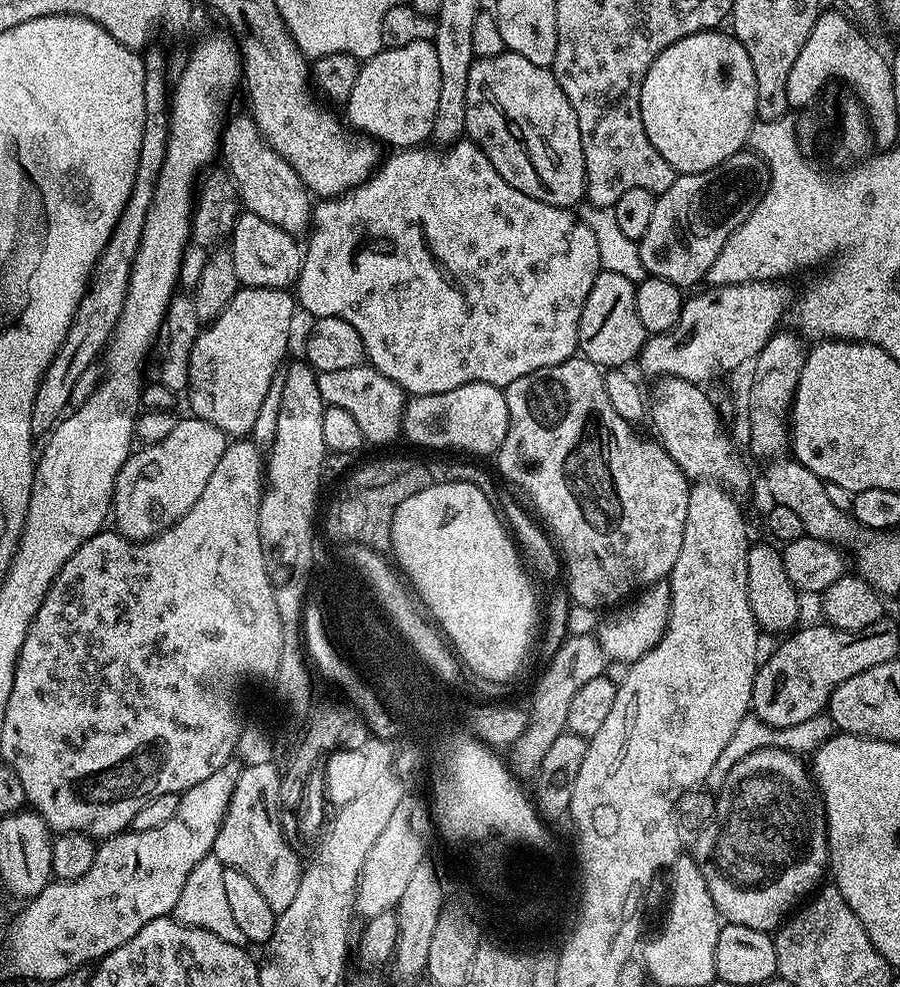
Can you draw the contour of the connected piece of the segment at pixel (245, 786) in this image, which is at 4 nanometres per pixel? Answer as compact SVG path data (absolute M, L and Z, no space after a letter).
M271 762L241 767L230 806L212 847L212 855L220 859L225 868L242 870L246 878L254 881L254 886L258 886L266 902L270 902L270 910L278 914L293 901L302 871L302 858L300 860L299 854L288 845L284 837L284 824L280 821L281 775L281 769L276 769Z

